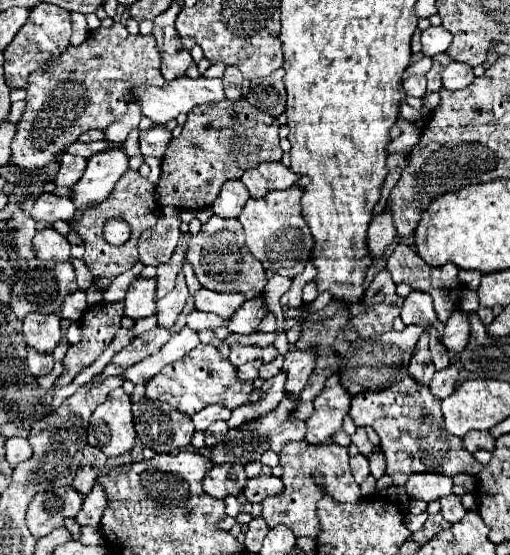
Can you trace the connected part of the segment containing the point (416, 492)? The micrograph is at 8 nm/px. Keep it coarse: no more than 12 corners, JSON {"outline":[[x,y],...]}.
{"outline":[[413,474],[405,484],[409,498],[433,502],[449,496],[453,478]]}

